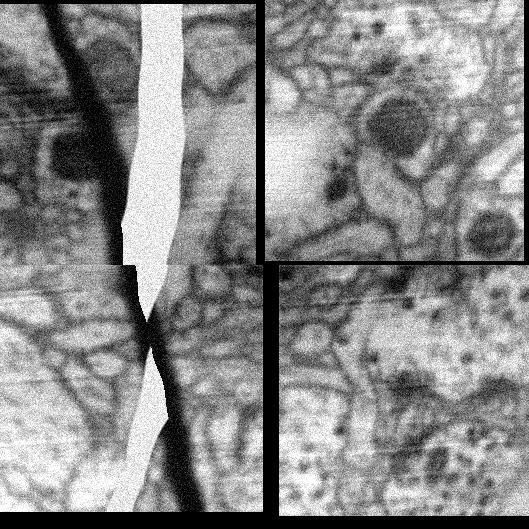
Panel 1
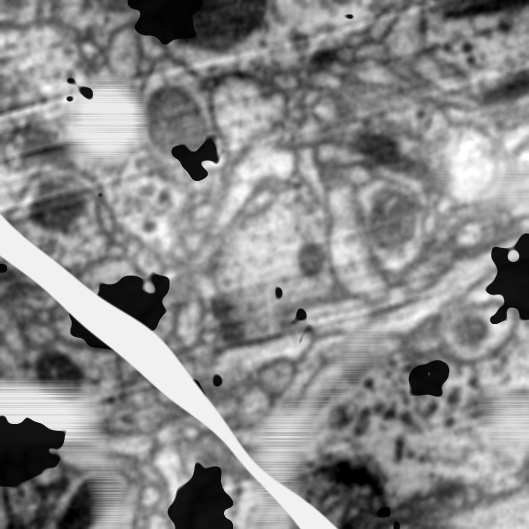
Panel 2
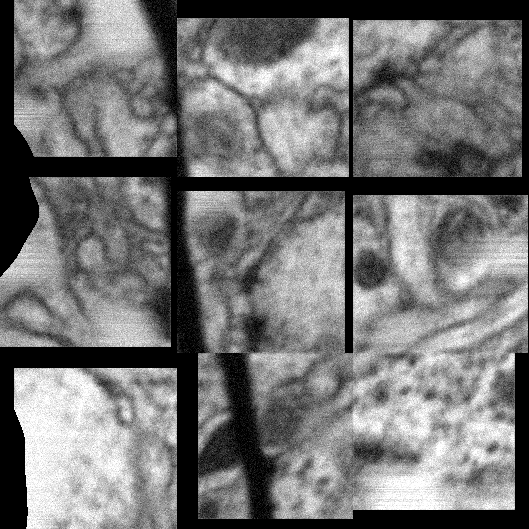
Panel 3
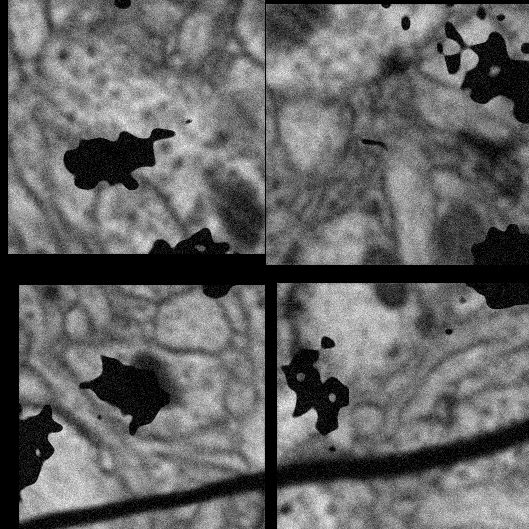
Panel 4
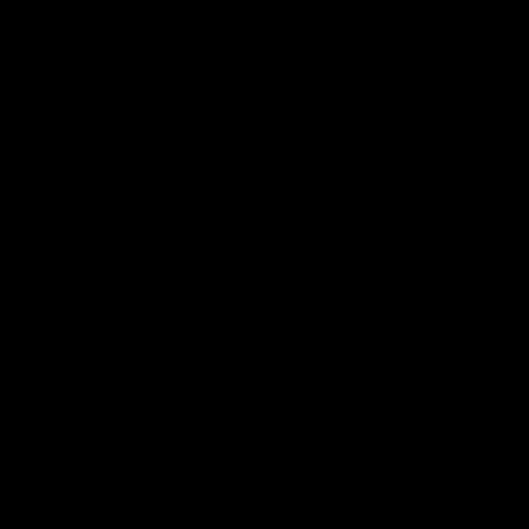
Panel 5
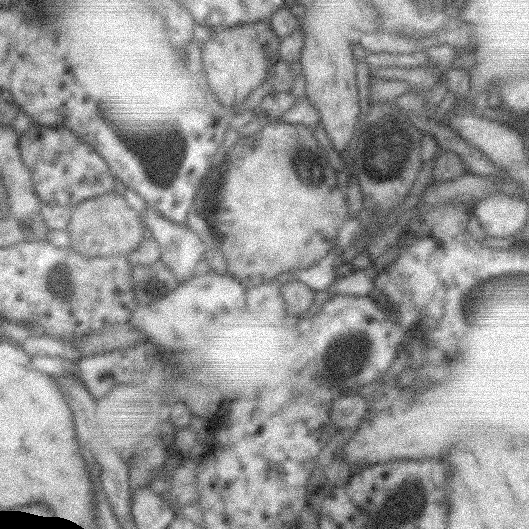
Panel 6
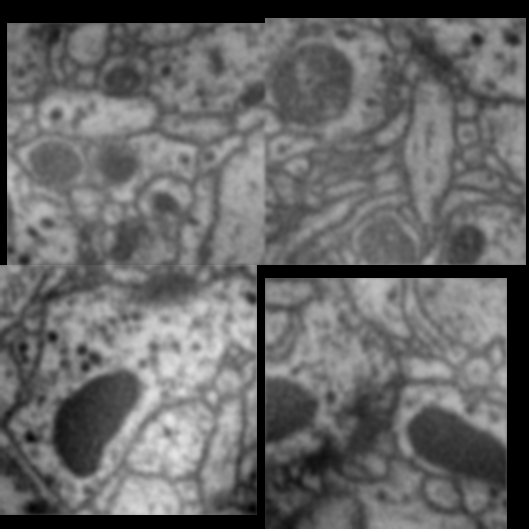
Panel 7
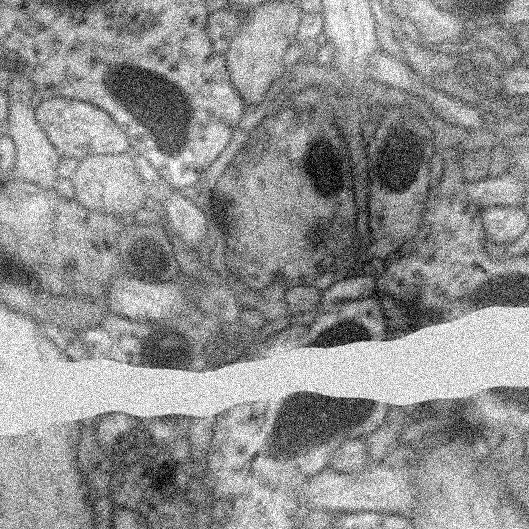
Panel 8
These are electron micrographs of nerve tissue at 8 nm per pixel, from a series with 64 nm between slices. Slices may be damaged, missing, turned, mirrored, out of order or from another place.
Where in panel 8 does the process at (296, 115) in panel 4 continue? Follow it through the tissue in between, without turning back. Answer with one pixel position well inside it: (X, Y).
(254, 54)

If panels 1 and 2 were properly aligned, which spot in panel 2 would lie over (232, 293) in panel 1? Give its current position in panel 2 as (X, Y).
(206, 358)

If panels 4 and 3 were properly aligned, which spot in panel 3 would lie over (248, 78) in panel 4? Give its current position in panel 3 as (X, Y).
(219, 101)

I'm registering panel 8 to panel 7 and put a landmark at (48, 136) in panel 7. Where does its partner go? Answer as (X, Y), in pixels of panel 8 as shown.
(230, 324)

